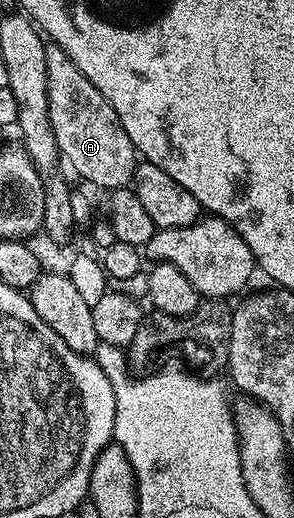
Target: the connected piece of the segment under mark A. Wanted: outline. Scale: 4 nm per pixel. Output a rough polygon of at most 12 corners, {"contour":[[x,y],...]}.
{"contour":[[54,43],[50,124],[85,183],[127,187],[138,153],[110,102]]}

